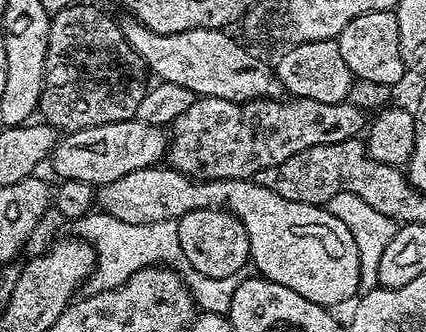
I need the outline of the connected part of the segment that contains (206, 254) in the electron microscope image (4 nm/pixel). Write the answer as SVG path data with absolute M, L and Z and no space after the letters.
M210 207L209 209L193 209L178 219L179 228L177 237L181 241L181 253L186 266L192 271L201 273L205 277L229 277L239 275L243 266L248 266L251 258L251 246L249 245L249 233L245 233L245 225L236 217L232 211L221 207Z

